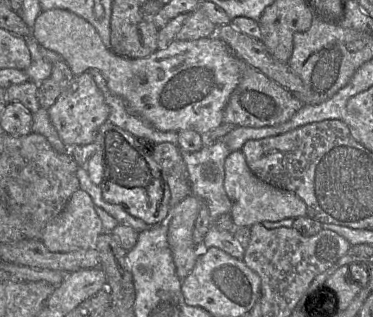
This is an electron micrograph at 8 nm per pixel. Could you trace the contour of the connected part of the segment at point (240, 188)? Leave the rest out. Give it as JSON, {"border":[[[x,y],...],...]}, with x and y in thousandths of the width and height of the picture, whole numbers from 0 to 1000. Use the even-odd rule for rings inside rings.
{"border":[[[643,473],[622,476],[601,508],[601,596],[619,637],[617,685],[635,716],[670,716],[705,697],[748,694],[823,681],[823,650],[796,615],[729,587],[689,562],[662,524]]]}

